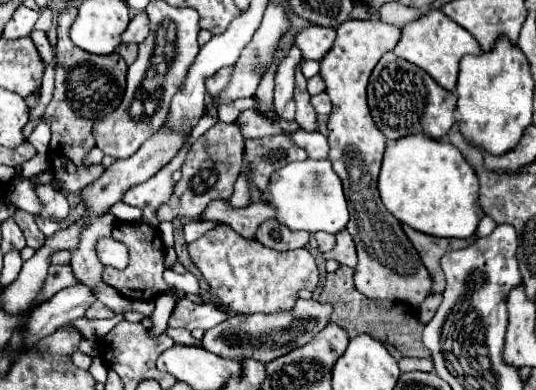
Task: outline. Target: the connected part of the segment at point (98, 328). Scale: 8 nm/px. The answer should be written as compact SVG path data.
M124 312L116 314L111 319L86 319L80 318L73 320L71 324L76 326L82 333L83 337L95 341L97 338L105 336L116 324L124 319Z

